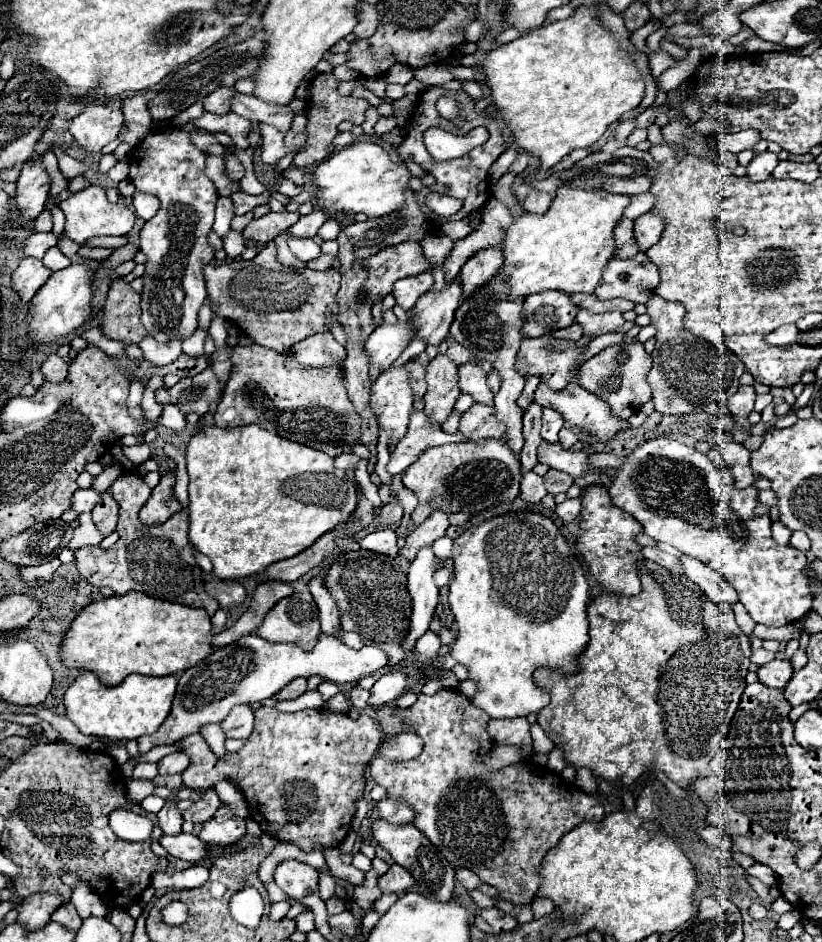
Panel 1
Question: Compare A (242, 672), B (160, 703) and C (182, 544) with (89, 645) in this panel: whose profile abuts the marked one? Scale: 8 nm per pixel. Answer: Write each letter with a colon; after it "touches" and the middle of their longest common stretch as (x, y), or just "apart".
A: touches (197, 663)
B: touches (125, 677)
C: touches (165, 600)

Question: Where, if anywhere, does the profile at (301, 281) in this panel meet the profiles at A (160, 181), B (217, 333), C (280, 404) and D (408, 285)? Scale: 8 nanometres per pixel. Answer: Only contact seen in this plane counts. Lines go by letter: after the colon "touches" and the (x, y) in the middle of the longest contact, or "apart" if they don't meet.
A: touches (204, 279)
B: touches (219, 313)
C: touches (271, 349)
D: apart

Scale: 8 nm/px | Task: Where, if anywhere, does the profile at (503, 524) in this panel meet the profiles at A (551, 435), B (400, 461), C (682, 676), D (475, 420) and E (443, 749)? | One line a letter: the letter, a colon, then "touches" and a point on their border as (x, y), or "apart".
A: apart
B: apart
C: touches (560, 670)
D: apart
E: touches (480, 708)

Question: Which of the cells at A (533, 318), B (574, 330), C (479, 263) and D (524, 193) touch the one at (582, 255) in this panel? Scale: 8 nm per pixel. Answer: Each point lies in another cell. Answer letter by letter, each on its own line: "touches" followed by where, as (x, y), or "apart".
A: touches (549, 290)
B: apart
C: touches (503, 256)
D: touches (539, 213)

